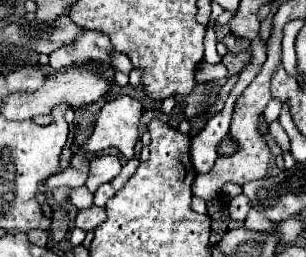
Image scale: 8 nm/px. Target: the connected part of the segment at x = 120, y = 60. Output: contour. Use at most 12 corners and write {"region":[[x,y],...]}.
{"region":[[110,54],[110,64],[116,70],[130,74],[132,62],[126,54]]}

